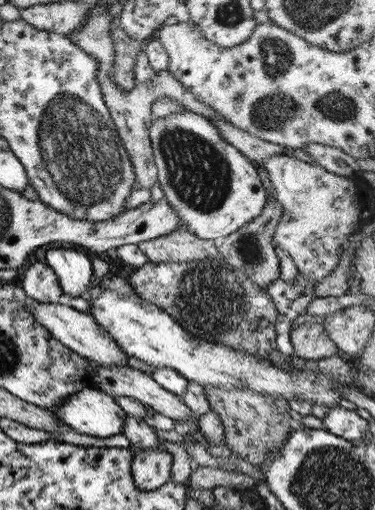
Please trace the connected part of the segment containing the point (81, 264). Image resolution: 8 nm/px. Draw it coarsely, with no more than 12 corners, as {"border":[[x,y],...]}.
{"border":[[49,248],[65,299],[87,292],[93,280],[90,259],[80,251]]}

